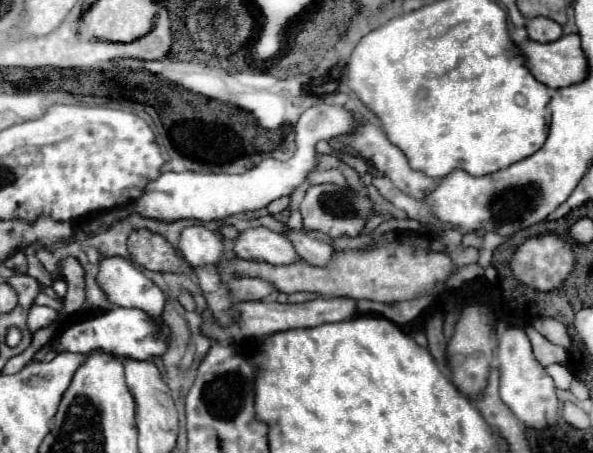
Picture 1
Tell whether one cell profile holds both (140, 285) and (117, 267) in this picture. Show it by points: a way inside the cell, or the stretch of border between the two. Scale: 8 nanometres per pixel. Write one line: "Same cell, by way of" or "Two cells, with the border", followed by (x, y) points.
Same cell, by way of (126, 273)

